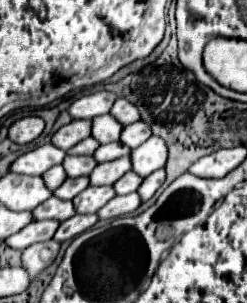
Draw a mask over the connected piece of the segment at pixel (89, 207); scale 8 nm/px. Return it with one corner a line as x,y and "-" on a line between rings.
86,187
80,195
72,199
72,203
76,213
96,213
112,197
114,197
112,187

